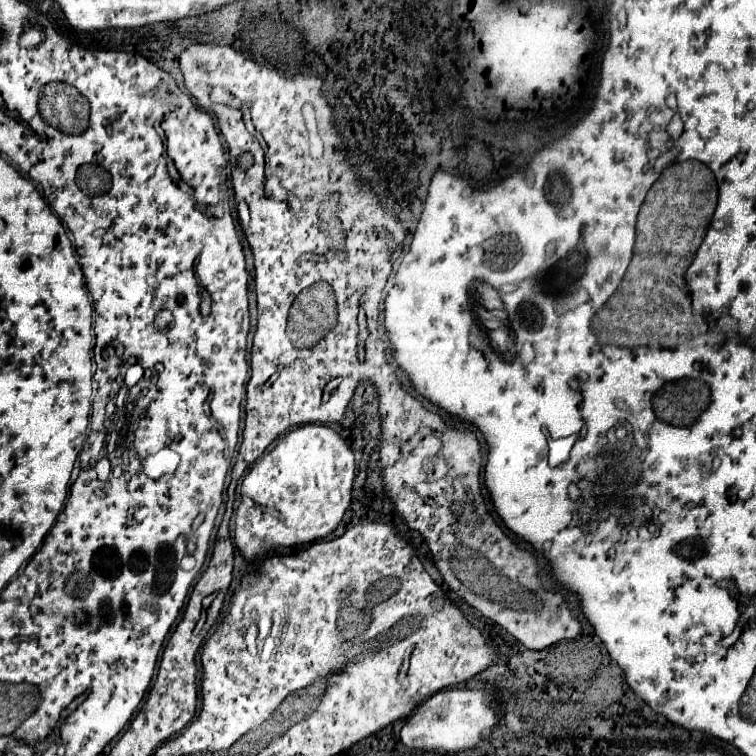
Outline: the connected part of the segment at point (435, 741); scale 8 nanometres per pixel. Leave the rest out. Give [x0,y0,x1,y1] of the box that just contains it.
[401,689,499,751]

